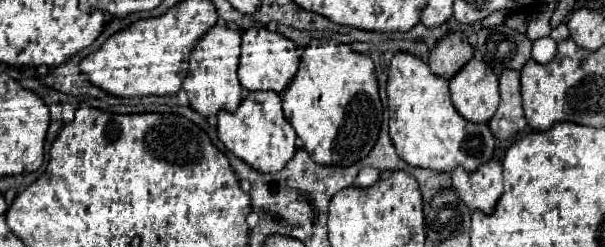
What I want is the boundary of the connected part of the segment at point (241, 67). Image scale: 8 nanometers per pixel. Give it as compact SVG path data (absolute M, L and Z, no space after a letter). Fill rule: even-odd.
M254 24L242 34L242 54L238 64L238 78L246 90L274 90L282 92L288 82L294 78L298 70L298 46L280 36L278 32L270 32L268 28Z

